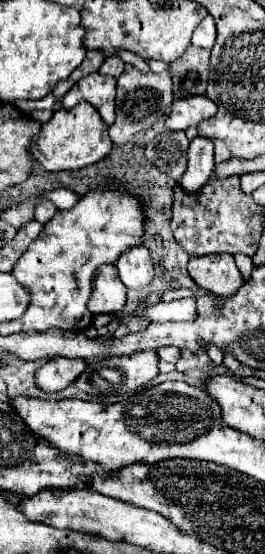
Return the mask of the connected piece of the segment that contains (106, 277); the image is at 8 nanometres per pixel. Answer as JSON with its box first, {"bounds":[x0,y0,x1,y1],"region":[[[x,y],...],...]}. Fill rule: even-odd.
{"bounds":[88,264,126,316],"region":[[[102,264],[94,274],[88,310],[94,316],[112,314],[112,312],[120,312],[124,304],[126,304],[126,286],[122,284],[112,264]]]}

